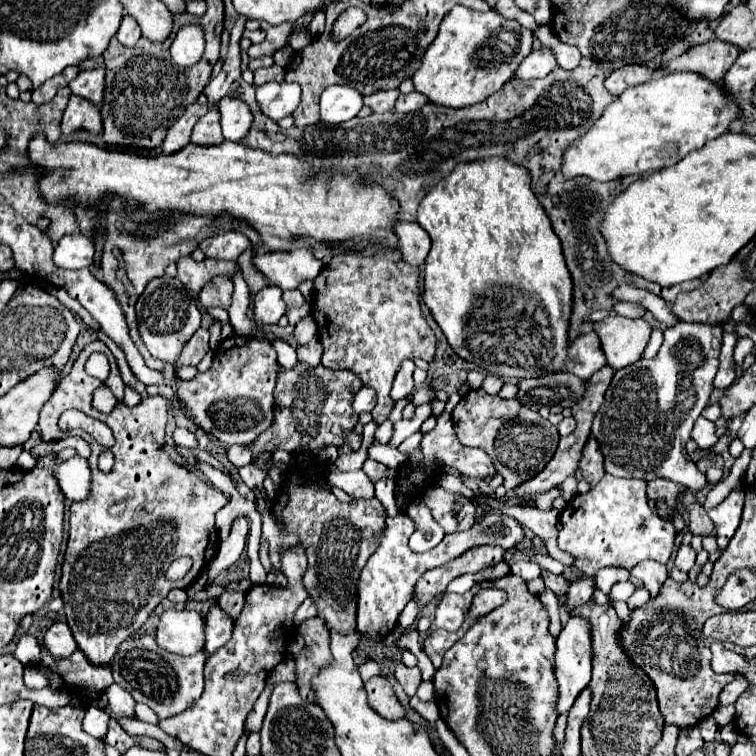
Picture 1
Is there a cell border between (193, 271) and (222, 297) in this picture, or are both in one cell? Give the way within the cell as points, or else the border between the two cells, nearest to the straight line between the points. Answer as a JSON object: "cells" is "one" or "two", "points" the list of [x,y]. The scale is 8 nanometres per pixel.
{"cells":"two","points":[[196,298],[199,296],[200,290],[202,290],[202,288],[205,286],[205,283],[210,282],[210,280],[213,277],[219,275],[231,277]]}

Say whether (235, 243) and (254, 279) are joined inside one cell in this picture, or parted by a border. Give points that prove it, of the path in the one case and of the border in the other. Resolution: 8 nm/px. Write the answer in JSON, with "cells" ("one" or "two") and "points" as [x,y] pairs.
{"cells":"two","points":[[237,262],[240,255],[251,244]]}

